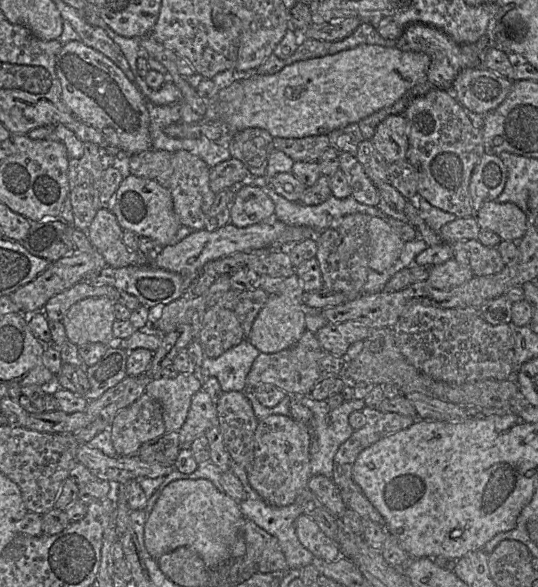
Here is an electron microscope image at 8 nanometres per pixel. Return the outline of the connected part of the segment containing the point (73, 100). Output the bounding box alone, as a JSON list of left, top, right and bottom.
[56,41,152,154]

